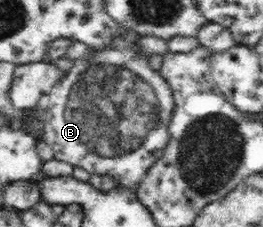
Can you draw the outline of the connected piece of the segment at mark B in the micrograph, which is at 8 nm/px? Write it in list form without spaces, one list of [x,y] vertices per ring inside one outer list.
[[[121,28],[118,31],[118,36],[113,40],[113,43],[107,44],[101,48],[88,48],[87,54],[81,56],[79,60],[72,60],[71,68],[59,79],[48,92],[45,99],[45,122],[44,122],[44,142],[49,145],[54,153],[54,159],[67,162],[71,167],[83,168],[89,174],[107,175],[111,177],[117,185],[121,187],[129,187],[136,192],[138,184],[146,175],[146,172],[162,157],[165,144],[170,139],[169,120],[173,114],[174,98],[172,88],[168,86],[168,82],[162,77],[160,71],[156,71],[149,64],[148,54],[144,54],[140,47],[136,46],[138,38],[141,37],[137,32]]]

